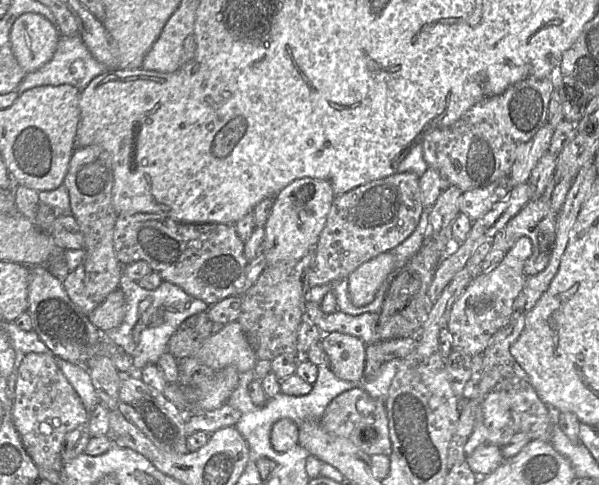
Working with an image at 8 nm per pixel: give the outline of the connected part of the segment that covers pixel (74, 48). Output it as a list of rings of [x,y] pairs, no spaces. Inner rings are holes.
[[[59,35],[51,60],[34,72],[29,72],[17,87],[21,94],[27,89],[69,84],[84,89],[92,79],[107,71],[90,53],[80,35]]]

